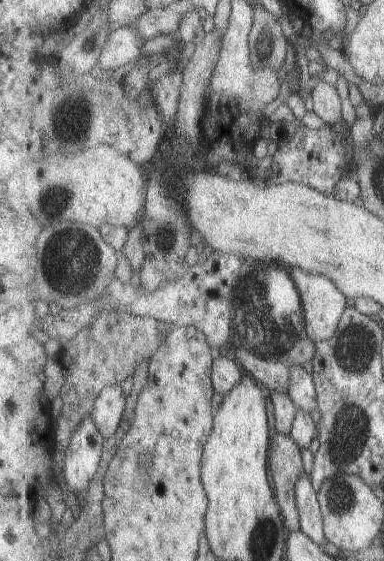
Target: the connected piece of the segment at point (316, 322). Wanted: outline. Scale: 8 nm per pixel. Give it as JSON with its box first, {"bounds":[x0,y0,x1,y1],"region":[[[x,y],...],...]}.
{"bounds":[295,267,349,343],"region":[[[297,267],[295,279],[304,297],[310,339],[317,343],[333,339],[349,309],[349,297],[327,275],[309,273]]]}

